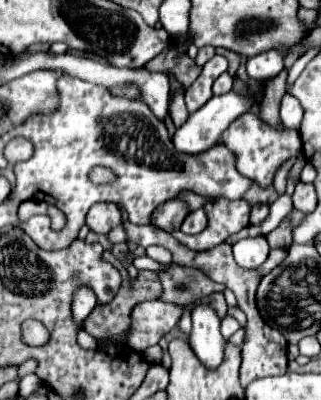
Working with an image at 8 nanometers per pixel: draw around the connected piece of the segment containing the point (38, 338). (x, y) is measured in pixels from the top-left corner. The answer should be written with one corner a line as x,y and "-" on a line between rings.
26,321
22,325
22,335
28,345
44,345
48,341
48,331
38,321

